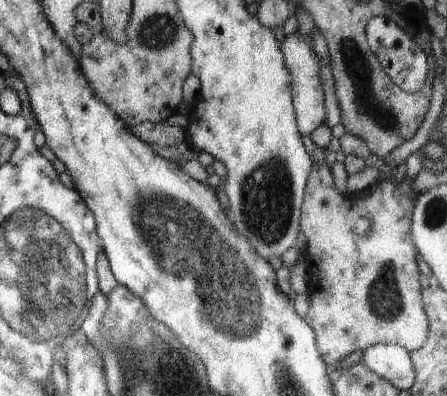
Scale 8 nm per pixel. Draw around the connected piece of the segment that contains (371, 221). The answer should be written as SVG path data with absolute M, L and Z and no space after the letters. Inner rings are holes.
M324 158L313 162L299 218L300 228L306 235L307 240L303 257L307 260L308 264L307 274L309 279L307 280L307 294L310 298L310 310L308 310L308 314L303 319L314 331L318 350L327 366L336 367L336 364L342 358L346 358L348 354L352 354L352 352L364 352L372 344L397 344L411 353L412 351L420 350L424 346L424 342L427 342L429 326L423 308L422 290L420 290L420 284L418 284L418 280L420 280L420 274L418 274L419 263L416 260L416 250L414 250L412 236L410 236L410 216L412 216L412 210L414 210L414 204L418 197L418 194L414 193L412 186L413 182L408 182L408 180L404 180L400 186L396 186L390 179L381 179L372 188L372 192L366 198L358 197L356 202L350 202L350 200L344 200L340 196L340 192L336 190L332 171Z

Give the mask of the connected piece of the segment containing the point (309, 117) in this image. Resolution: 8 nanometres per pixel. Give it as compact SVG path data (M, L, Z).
M300 32L286 36L281 44L286 70L290 76L290 90L296 115L298 130L302 136L312 134L318 126L325 122L325 101L320 78L320 60L312 48L312 42L304 38Z

